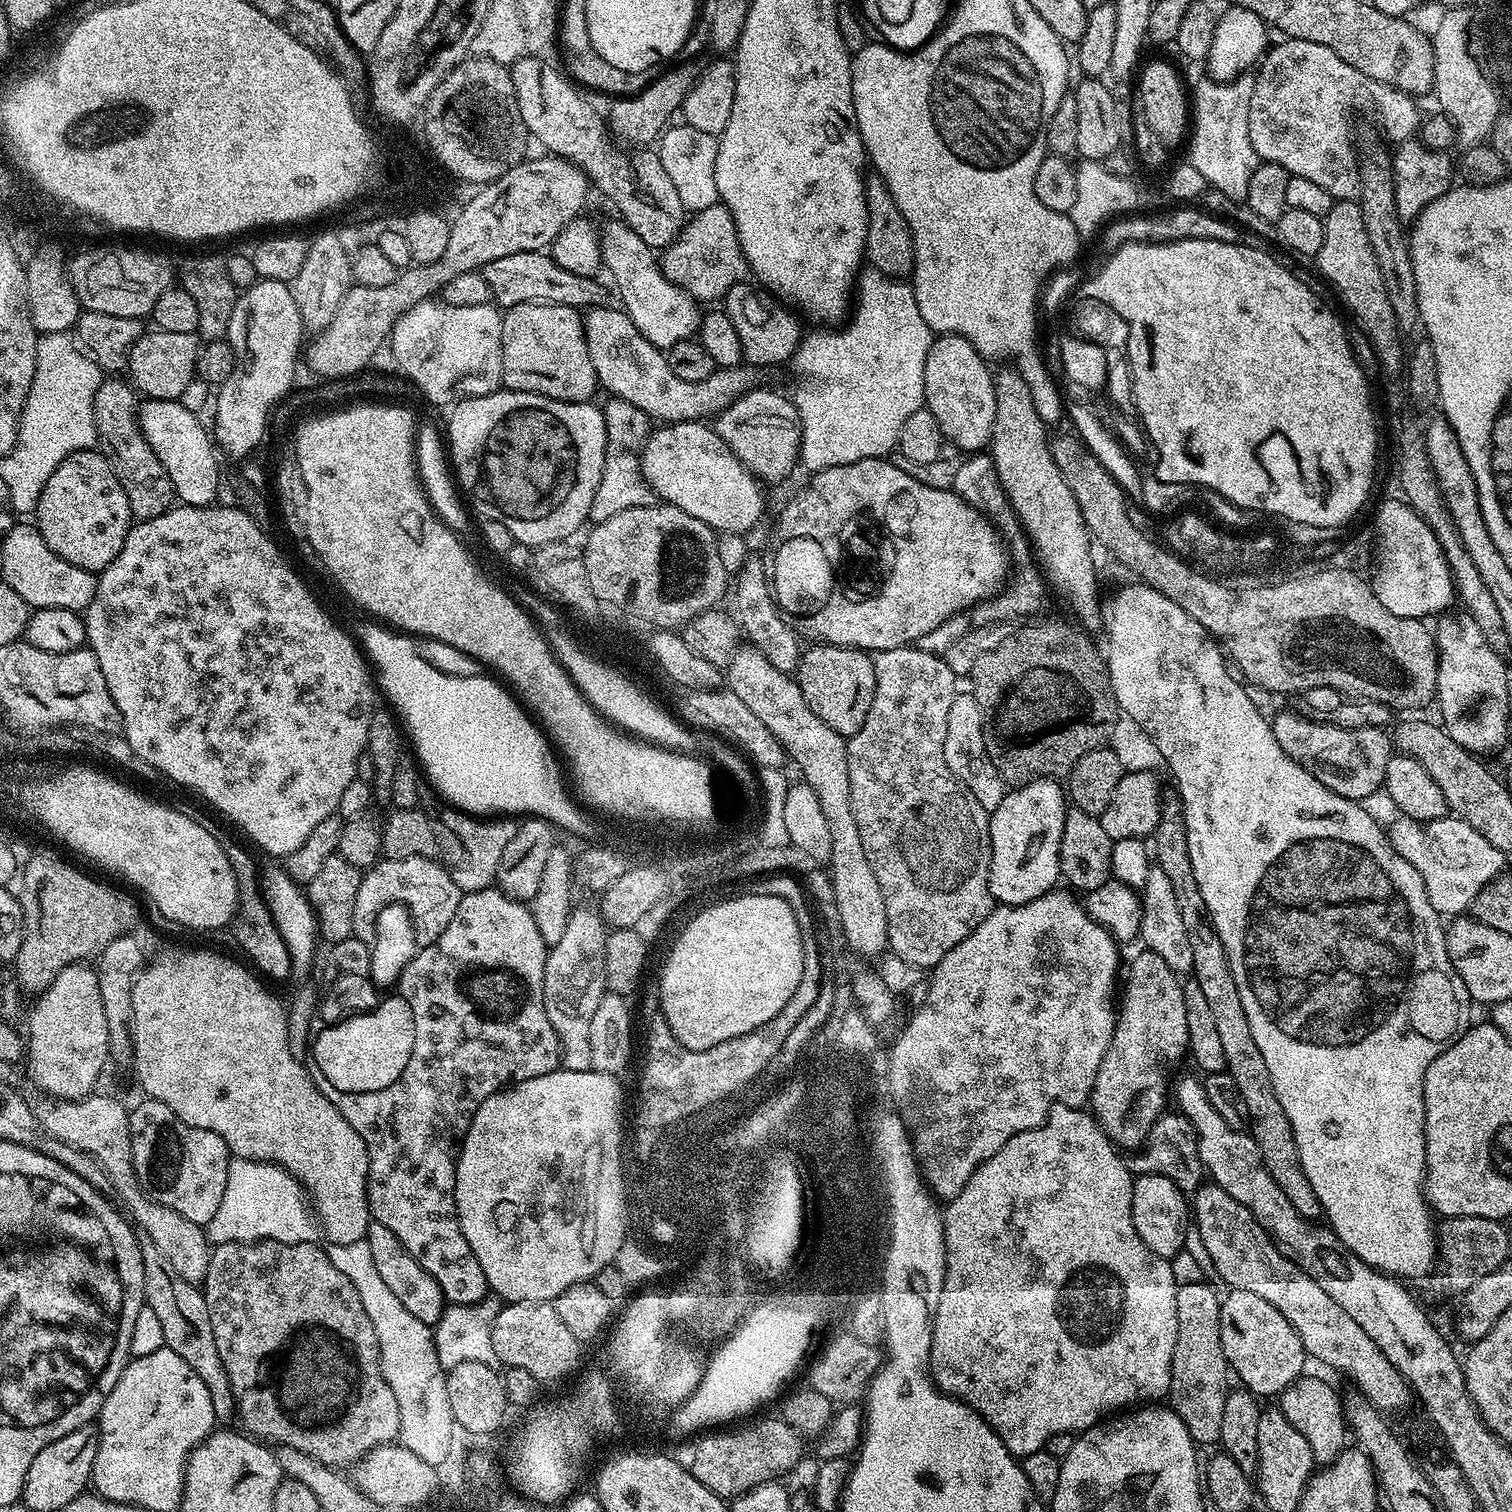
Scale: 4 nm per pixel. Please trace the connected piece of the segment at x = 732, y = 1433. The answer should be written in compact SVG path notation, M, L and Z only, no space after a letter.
M782 1418L756 1420L744 1428L734 1428L705 1433L695 1446L692 1464L688 1466L698 1482L725 1500L740 1496L756 1485L781 1479L802 1456L803 1437Z

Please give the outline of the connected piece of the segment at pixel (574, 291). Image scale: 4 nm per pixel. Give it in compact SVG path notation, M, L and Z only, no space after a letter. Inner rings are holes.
M543 251L512 253L511 255L498 258L494 261L488 261L480 272L485 278L491 292L491 297L495 303L502 308L509 308L518 304L527 304L529 302L555 302L558 305L569 305L574 309L581 309L583 300L592 300L588 302L602 302L606 296L605 288L598 282L599 279L590 276L570 274L569 271L562 271L554 263L551 255Z

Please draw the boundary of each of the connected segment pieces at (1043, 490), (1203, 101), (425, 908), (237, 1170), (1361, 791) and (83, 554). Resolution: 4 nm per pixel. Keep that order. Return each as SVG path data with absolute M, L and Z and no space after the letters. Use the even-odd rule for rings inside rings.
M1004 366L1001 368L1004 369L1002 369L1000 373L997 371L994 376L994 398L996 399L996 409L994 410L994 430L992 431L992 439L990 441L990 455L994 462L994 466L996 467L998 482L1002 482L1002 490L1006 495L1008 495L1008 501L1012 503L1012 509L1016 511L1016 519L1019 520L1025 535L1028 536L1028 540L1034 553L1035 562L1038 565L1040 572L1043 573L1044 579L1050 585L1051 591L1053 593L1056 591L1057 594L1060 595L1066 603L1068 603L1069 610L1076 615L1077 621L1075 620L1075 623L1079 625L1081 629L1092 630L1088 628L1096 628L1099 624L1101 627L1102 616L1100 620L1100 588L1096 585L1096 564L1092 561L1092 548L1094 549L1094 544L1089 537L1088 527L1084 524L1082 510L1078 506L1078 502L1074 498L1074 494L1070 494L1070 486L1066 486L1066 478L1062 478L1062 470L1058 470L1058 466L1054 466L1054 458L1048 449L1048 445L1050 443L1049 437L1047 435L1044 437L1046 425L1034 406L1034 398L1030 394L1028 383L1024 378L1022 378L1022 374L1016 371L1015 367Z
M1241 74L1235 80L1223 82L1204 78L1194 96L1194 123L1190 128L1192 145L1187 159L1202 174L1205 185L1217 188L1228 200L1243 201L1251 175L1262 163L1250 142L1250 98L1254 94L1256 77Z
M427 856L397 860L381 858L367 869L360 878L358 898L354 898L353 937L371 937L382 908L391 904L404 904L415 921L419 943L425 945L435 942L442 930L450 926L450 918L454 918L454 910L458 910L462 895L460 887L452 880L451 871L436 862Z
M232 1158L228 1161L228 1185L222 1194L222 1202L218 1202L218 1210L214 1210L214 1218L206 1226L206 1235L213 1245L224 1244L228 1240L255 1242L265 1239L264 1220L273 1216L276 1220L292 1220L296 1216L296 1195L302 1192L302 1185L296 1177L291 1176L279 1164L270 1164L263 1160L241 1160Z
M1280 712L1270 720L1278 746L1282 746L1291 760L1318 778L1322 786L1347 800L1364 802L1367 796L1383 789L1386 762L1394 754L1393 741L1384 728L1348 729L1339 724L1325 723L1308 714L1303 715Z
M89 450L70 454L50 474L36 503L34 523L54 554L82 570L99 574L118 558L134 517L108 457Z

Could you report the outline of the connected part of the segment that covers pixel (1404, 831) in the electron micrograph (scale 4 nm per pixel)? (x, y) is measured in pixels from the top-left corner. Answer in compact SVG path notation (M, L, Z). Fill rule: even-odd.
M1397 815L1392 825L1387 825L1388 841L1410 866L1418 872L1434 910L1444 918L1456 918L1467 913L1474 898L1492 880L1505 871L1504 853L1490 846L1474 826L1459 818L1443 820L1415 820Z

